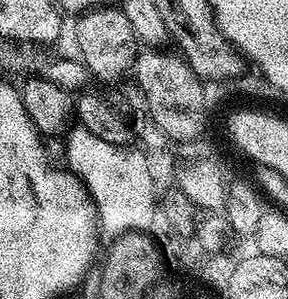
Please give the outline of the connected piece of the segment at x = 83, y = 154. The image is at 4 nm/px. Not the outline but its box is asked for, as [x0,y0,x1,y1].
[64,125,153,235]

